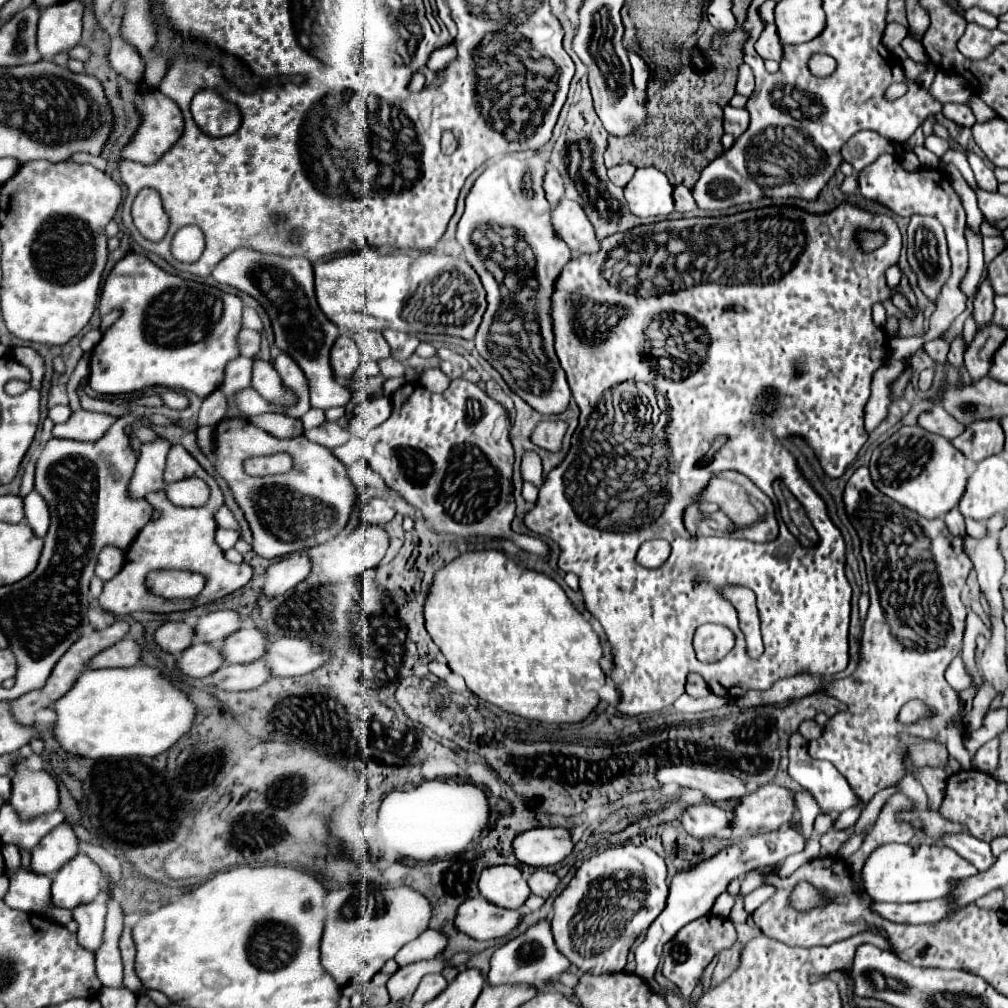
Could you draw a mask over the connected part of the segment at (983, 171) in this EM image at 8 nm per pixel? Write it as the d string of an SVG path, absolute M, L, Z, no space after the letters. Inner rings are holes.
M968 153L968 163L970 163L972 171L974 171L978 189L988 191L988 193L996 193L996 191L998 191L998 181L996 181L992 169L988 169L988 167L984 165L984 161L982 161L978 155L974 155L974 153Z

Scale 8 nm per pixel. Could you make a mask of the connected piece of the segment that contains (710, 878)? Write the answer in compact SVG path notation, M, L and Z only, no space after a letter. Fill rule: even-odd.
M782 825L776 831L770 833L762 833L756 837L746 837L736 841L734 845L720 849L716 855L706 857L694 865L690 865L684 871L678 871L670 883L670 895L666 901L666 909L654 919L654 923L650 925L646 937L642 939L642 943L636 945L634 949L634 957L636 957L636 975L640 975L642 979L652 979L656 973L656 967L660 963L660 955L662 955L662 947L664 943L668 943L670 939L674 939L674 935L688 925L690 921L702 917L704 913L708 913L716 901L716 897L726 891L728 883L744 873L750 873L754 869L762 869L768 865L776 865L782 863L788 855L792 853L800 853L804 849L804 837L792 829Z

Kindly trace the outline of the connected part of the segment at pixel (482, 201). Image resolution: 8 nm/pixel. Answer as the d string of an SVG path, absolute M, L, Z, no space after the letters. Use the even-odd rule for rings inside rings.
M532 157L530 161L518 161L514 165L508 165L508 169L498 169L494 165L486 167L486 171L476 179L474 187L466 197L466 209L458 223L456 239L466 253L466 261L474 267L486 289L488 307L486 315L482 317L482 327L478 327L478 335L474 339L478 353L502 375L508 387L518 397L522 397L532 409L536 409L542 415L560 415L568 409L572 395L566 375L554 353L550 295L554 279L558 277L562 267L572 259L572 253L568 245L556 235L550 223L550 203L546 201L542 189L544 165L546 161L542 157ZM528 315L530 315L530 333L524 333L522 325Z

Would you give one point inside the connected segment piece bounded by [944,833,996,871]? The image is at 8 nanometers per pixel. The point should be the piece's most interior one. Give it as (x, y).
(978, 852)

